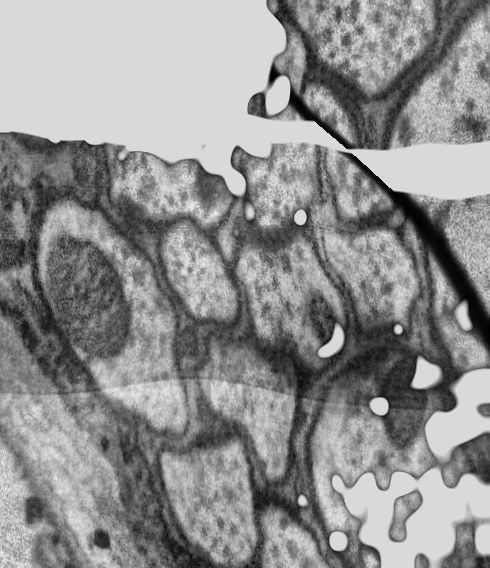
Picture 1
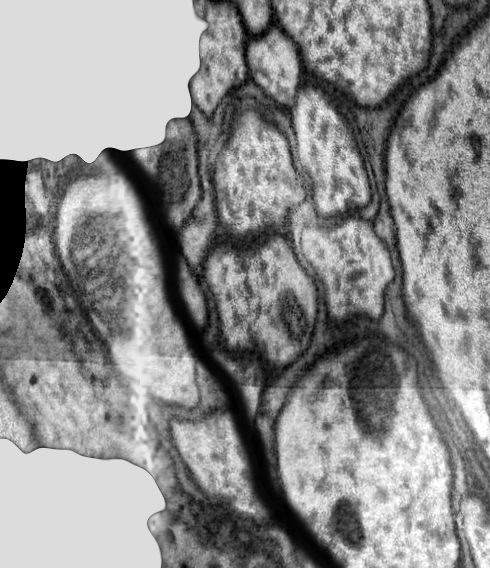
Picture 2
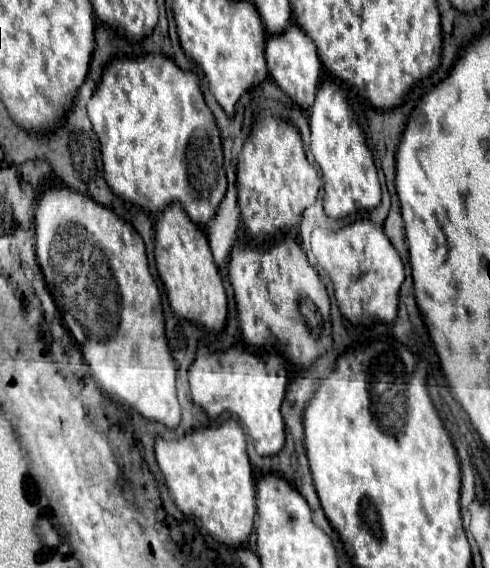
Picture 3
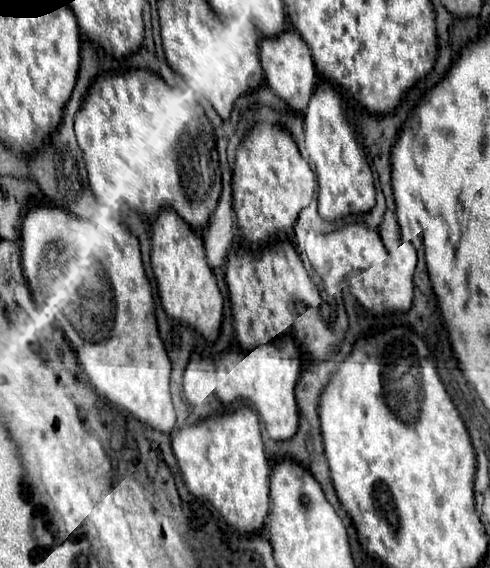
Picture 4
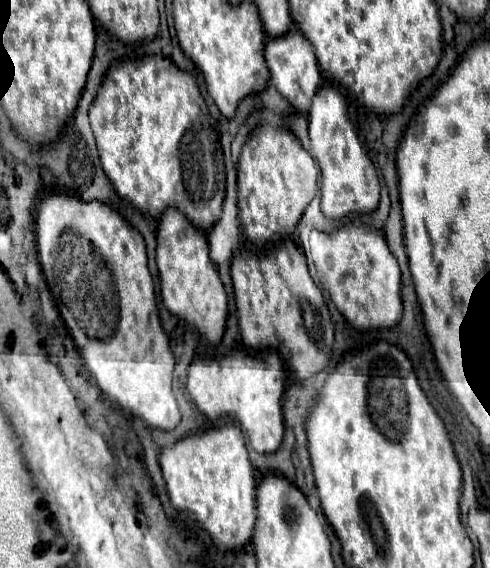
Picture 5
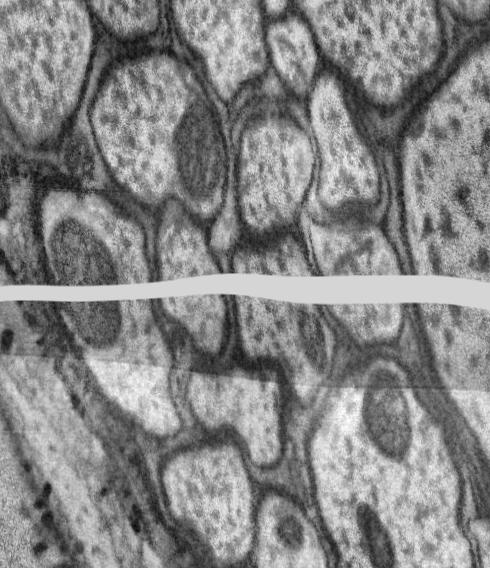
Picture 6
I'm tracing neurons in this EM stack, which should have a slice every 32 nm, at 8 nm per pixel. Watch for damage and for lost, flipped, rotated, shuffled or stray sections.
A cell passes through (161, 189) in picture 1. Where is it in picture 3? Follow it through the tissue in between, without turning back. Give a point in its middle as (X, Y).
(147, 111)

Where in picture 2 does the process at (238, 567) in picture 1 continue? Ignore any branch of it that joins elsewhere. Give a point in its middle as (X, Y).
(235, 452)

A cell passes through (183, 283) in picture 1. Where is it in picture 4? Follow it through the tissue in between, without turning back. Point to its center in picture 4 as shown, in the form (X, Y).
(187, 289)

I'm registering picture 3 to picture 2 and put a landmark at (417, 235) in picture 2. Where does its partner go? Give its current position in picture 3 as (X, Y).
(428, 236)

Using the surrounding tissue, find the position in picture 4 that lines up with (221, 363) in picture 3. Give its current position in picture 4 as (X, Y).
(216, 365)

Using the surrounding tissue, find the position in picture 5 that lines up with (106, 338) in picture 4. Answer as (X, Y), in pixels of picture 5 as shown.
(111, 336)

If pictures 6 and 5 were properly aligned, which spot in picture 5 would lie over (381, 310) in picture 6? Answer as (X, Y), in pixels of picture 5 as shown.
(381, 297)

